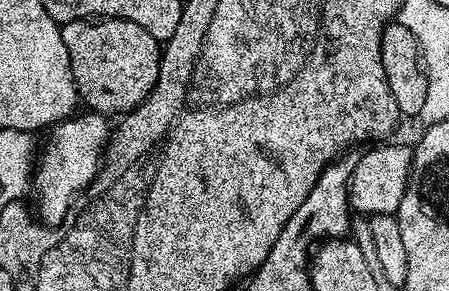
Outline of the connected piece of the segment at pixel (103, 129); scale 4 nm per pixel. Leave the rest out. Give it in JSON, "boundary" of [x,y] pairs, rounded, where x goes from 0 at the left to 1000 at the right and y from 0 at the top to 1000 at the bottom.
{"boundary":[[[174,385],[163,399],[131,419],[127,433],[109,450],[111,478],[102,488],[102,505],[91,505],[89,540],[71,588],[71,667],[85,677],[85,722],[80,735],[105,777],[127,777],[138,763],[160,718],[156,691],[171,684],[178,660],[189,660],[216,605],[232,553],[232,519],[236,491],[245,485],[249,433],[243,433],[238,395],[207,385]]]}

